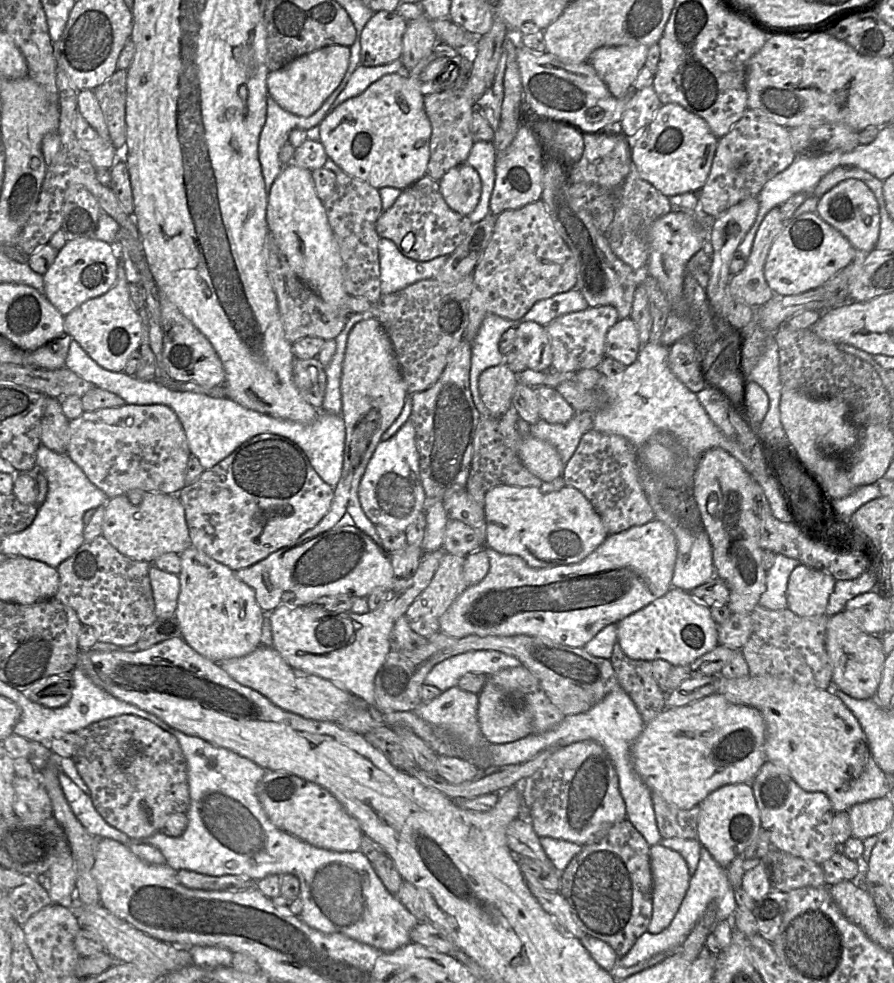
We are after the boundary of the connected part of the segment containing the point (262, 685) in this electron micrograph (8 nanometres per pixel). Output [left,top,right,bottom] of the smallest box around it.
[218,645,354,723]

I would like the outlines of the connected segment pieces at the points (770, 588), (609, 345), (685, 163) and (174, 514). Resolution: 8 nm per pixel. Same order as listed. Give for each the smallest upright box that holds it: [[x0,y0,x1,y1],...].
[[758,554,800,610],[605,318,641,367],[632,103,718,197],[101,492,191,564]]

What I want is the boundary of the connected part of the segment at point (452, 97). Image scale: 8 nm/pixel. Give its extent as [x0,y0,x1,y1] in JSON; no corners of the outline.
[424,88,475,181]

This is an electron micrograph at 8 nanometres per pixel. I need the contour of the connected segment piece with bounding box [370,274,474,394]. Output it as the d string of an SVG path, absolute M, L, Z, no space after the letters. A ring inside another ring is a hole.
M472 274L456 284L424 279L382 295L379 301L372 303L370 309L391 340L409 394L432 387L440 378L449 353L464 339L473 284Z

